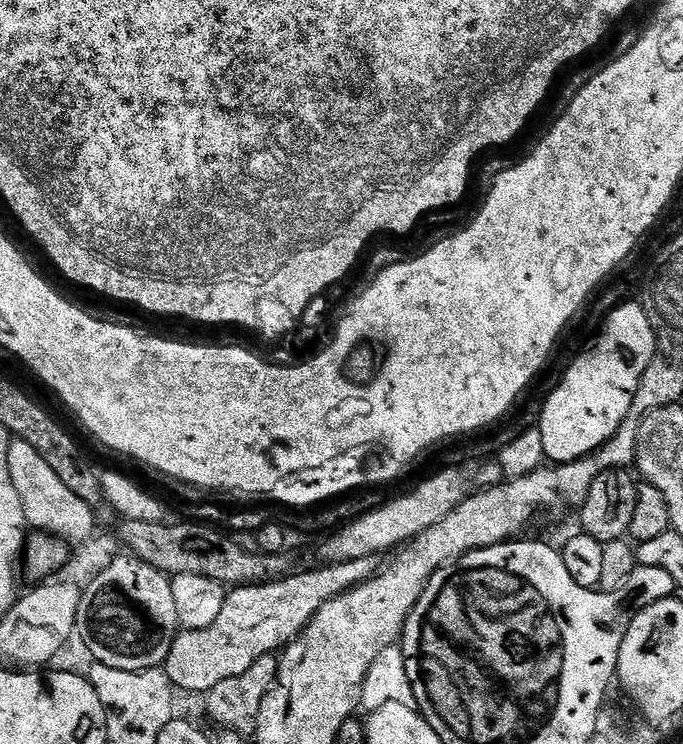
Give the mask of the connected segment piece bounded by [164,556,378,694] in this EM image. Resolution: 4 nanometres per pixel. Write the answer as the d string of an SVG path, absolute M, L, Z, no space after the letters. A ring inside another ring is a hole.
M367 556L302 574L296 572L266 584L233 587L225 595L221 613L213 626L183 629L177 633L164 663L173 687L206 694L219 682L242 674L258 658L287 647L325 602L375 576L376 563L373 557Z

